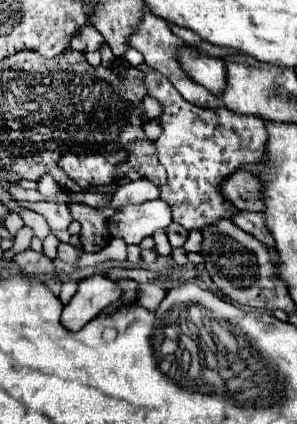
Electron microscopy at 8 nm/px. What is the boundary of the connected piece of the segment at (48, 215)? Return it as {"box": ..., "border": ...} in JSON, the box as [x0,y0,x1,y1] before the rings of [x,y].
{"box":[21,201,71,233],"border":[[[41,201],[41,203],[21,203],[27,209],[33,209],[37,213],[41,213],[49,227],[51,233],[59,233],[63,229],[67,229],[71,225],[71,213],[69,213],[69,205],[67,203],[49,203],[49,201]]]}

